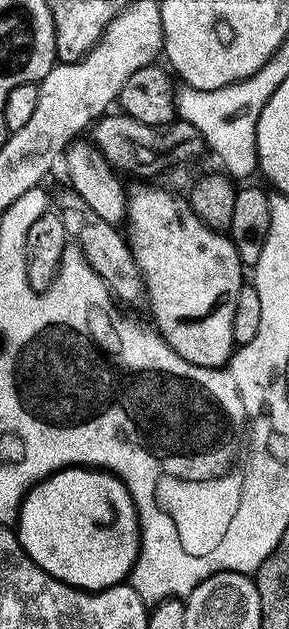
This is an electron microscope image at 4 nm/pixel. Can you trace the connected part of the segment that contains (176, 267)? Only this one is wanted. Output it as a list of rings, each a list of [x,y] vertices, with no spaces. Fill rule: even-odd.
[[[140,182],[127,193],[126,236],[141,274],[147,303],[152,303],[152,316],[156,319],[155,331],[163,336],[178,355],[194,366],[223,368],[233,354],[234,310],[238,294],[246,283],[245,265],[240,263],[238,250],[231,235],[210,229],[196,216],[189,201],[175,196],[164,188],[151,188],[151,183]]]

